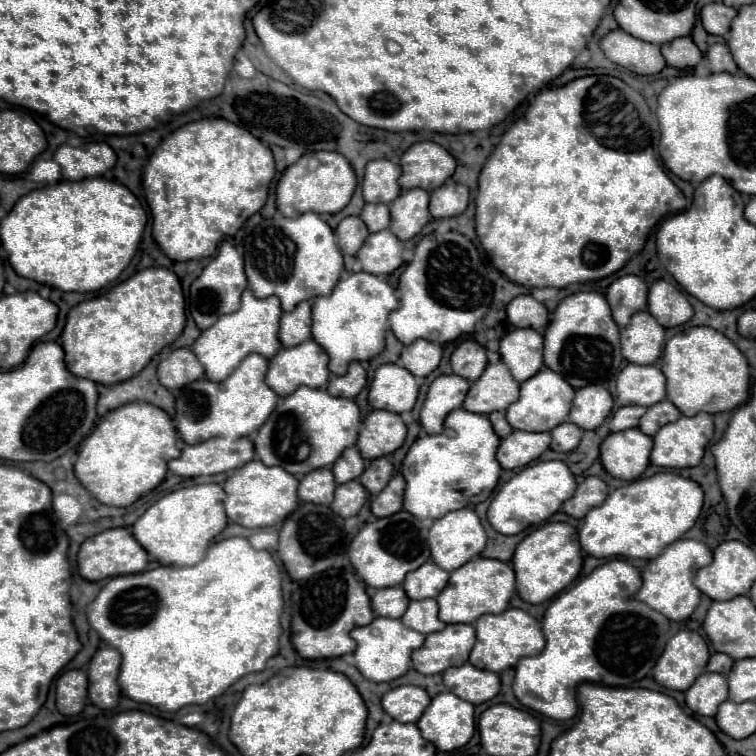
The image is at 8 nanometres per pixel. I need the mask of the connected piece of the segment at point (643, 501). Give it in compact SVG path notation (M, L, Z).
M673 472L640 477L617 488L601 506L589 510L579 528L579 542L581 548L595 558L623 556L651 560L695 524L701 508L703 490L691 478L683 478Z

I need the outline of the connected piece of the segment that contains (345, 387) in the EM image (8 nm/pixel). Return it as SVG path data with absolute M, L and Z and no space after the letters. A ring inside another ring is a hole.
M355 362L349 366L349 372L343 376L331 376L327 392L331 396L343 396L343 398L355 398L367 384L367 372L365 368Z

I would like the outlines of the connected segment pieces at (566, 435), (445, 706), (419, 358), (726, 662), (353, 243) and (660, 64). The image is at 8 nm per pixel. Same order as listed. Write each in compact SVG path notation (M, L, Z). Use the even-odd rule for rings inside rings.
M559 424L557 428L551 430L551 450L555 452L571 452L577 448L577 444L581 442L581 436L583 436L583 430L575 424Z
M441 692L441 694L437 694L437 696L431 700L431 704L425 708L425 712L423 712L423 716L419 718L417 726L419 726L421 734L423 734L423 738L429 740L429 742L433 742L439 750L449 752L449 750L461 748L461 746L465 746L465 744L471 740L471 736L473 736L473 732L475 732L473 704L457 698L457 696L451 694L451 692Z
M415 340L413 344L405 346L399 358L399 364L407 368L413 376L425 378L431 374L441 362L441 346L429 340Z
M713 654L709 658L709 664L707 664L707 672L719 672L723 676L727 676L727 672L731 670L733 666L733 660L727 656L727 654Z
M347 216L347 218L343 218L339 222L335 232L337 232L339 248L343 250L343 254L351 254L351 256L357 254L357 250L361 248L365 238L369 236L367 226L363 224L363 220L359 216Z
M621 28L611 30L607 36L603 36L599 46L611 62L639 76L651 76L665 68L665 60L657 44L633 38Z

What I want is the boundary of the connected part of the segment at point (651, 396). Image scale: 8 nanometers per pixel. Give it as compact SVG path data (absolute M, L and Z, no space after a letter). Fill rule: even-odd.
M627 364L617 378L617 400L619 404L653 406L665 400L663 372L655 366Z

